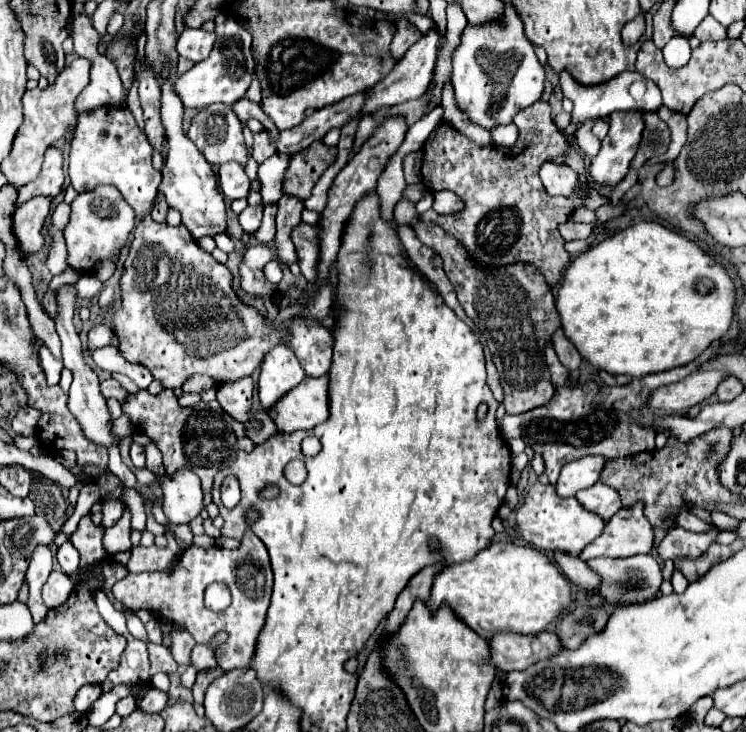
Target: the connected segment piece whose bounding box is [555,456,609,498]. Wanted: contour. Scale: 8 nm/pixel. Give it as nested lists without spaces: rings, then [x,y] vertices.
[[[589,456],[589,458],[579,458],[579,460],[565,464],[555,484],[557,494],[567,498],[567,496],[575,496],[577,490],[593,486],[599,480],[601,470],[605,468],[605,462],[609,462],[609,458]]]

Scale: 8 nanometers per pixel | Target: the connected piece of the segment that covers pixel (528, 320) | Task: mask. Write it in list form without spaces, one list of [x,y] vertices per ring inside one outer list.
[[[417,220],[417,224],[413,224],[413,230],[425,246],[431,246],[439,252],[439,256],[443,258],[443,270],[455,286],[459,304],[487,338],[487,346],[491,350],[505,392],[503,406],[507,414],[515,416],[547,404],[553,398],[555,388],[549,380],[543,348],[551,334],[561,326],[561,320],[555,310],[553,292],[545,284],[541,274],[527,264],[513,264],[495,270],[475,268],[467,258],[463,246],[455,238],[445,234],[439,226]]]

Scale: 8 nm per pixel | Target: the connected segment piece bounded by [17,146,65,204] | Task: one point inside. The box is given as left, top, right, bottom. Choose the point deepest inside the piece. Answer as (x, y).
(50, 180)

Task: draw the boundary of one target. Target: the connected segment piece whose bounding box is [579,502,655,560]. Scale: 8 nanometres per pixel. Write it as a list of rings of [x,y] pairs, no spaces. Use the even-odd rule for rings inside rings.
[[[637,502],[631,508],[621,508],[605,526],[603,534],[593,540],[579,554],[581,560],[589,560],[595,556],[609,558],[625,558],[635,554],[649,554],[653,548],[653,526],[643,514],[645,504]]]

